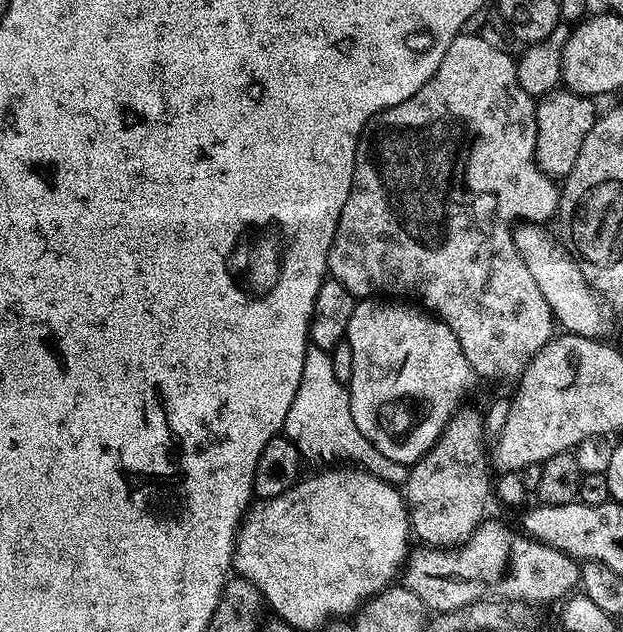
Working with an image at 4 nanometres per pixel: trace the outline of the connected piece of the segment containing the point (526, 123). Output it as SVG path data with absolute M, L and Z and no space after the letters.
M458 34L454 41L450 41L450 49L446 49L442 65L434 69L434 77L430 77L430 81L426 81L426 85L422 85L414 97L406 97L406 101L380 111L362 129L360 139L356 142L350 197L346 197L346 205L342 205L342 217L338 217L338 229L330 245L328 275L346 285L348 292L355 295L357 300L369 297L407 297L415 301L423 310L442 320L452 330L454 337L458 337L458 345L462 345L462 353L466 353L466 361L473 376L516 381L532 357L554 338L554 320L550 305L546 305L546 297L542 297L534 277L530 277L530 269L514 245L514 224L517 221L547 224L547 219L557 214L560 193L557 184L536 163L537 100L528 95L526 89L522 89L516 72L516 59L508 56L502 48L495 47L490 40L468 34Z

